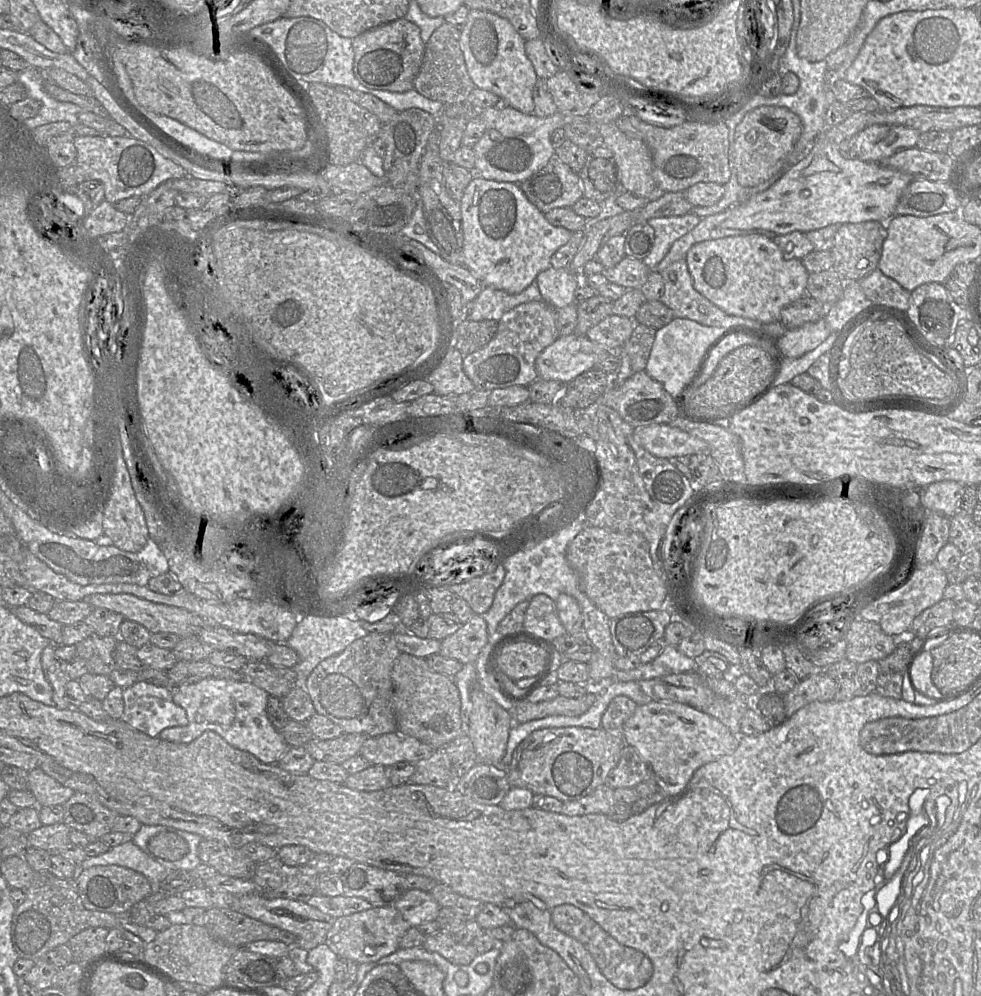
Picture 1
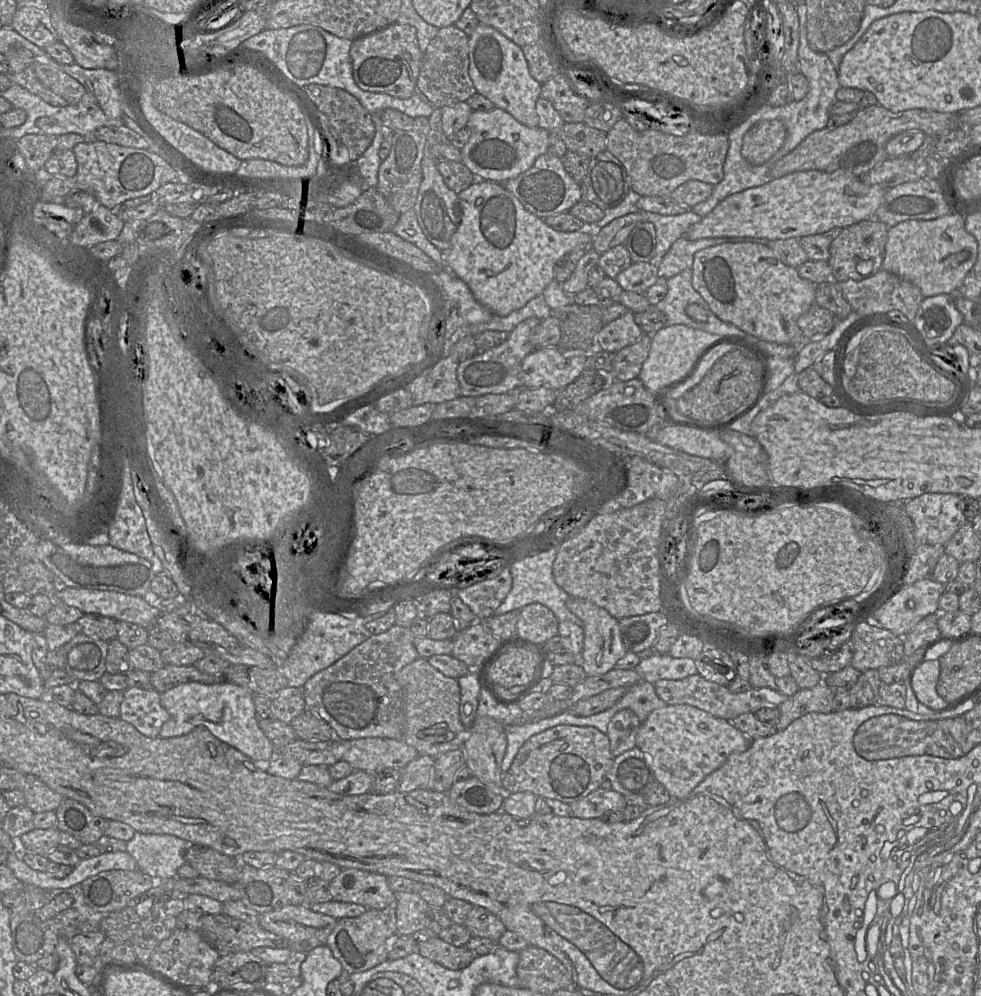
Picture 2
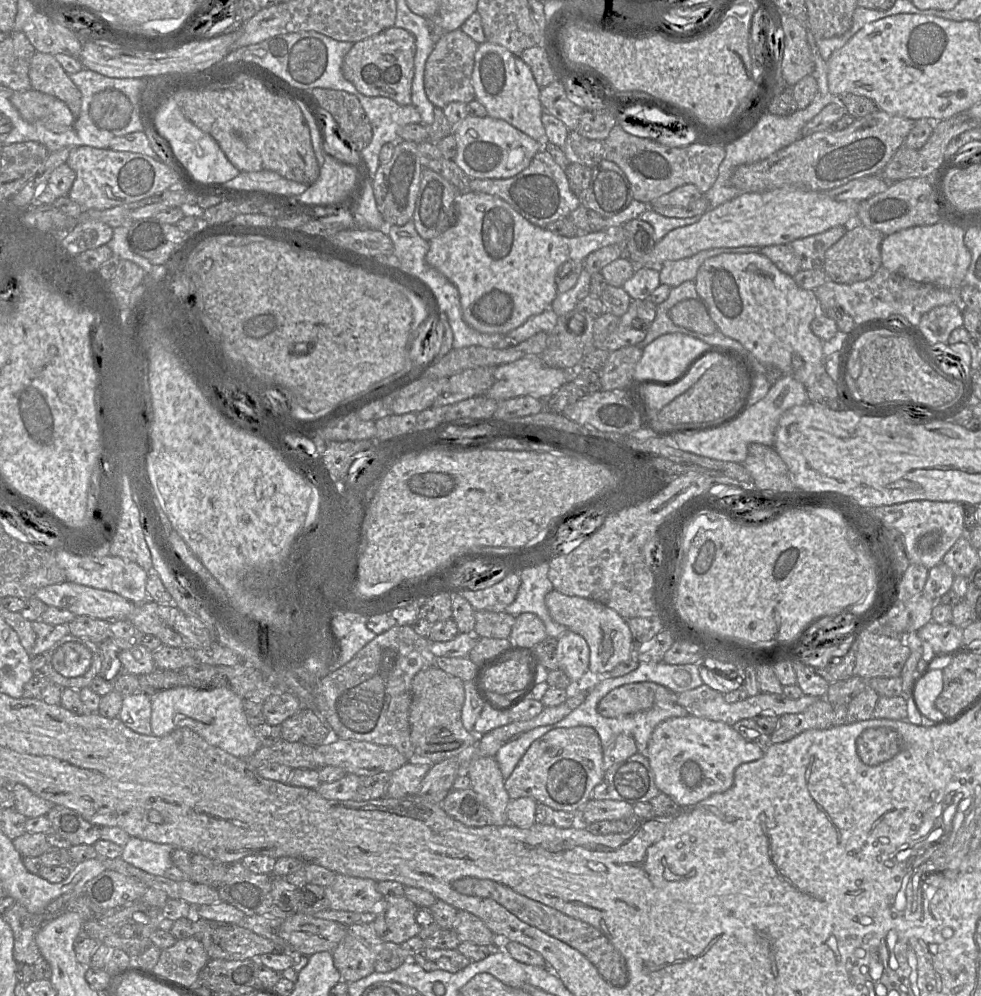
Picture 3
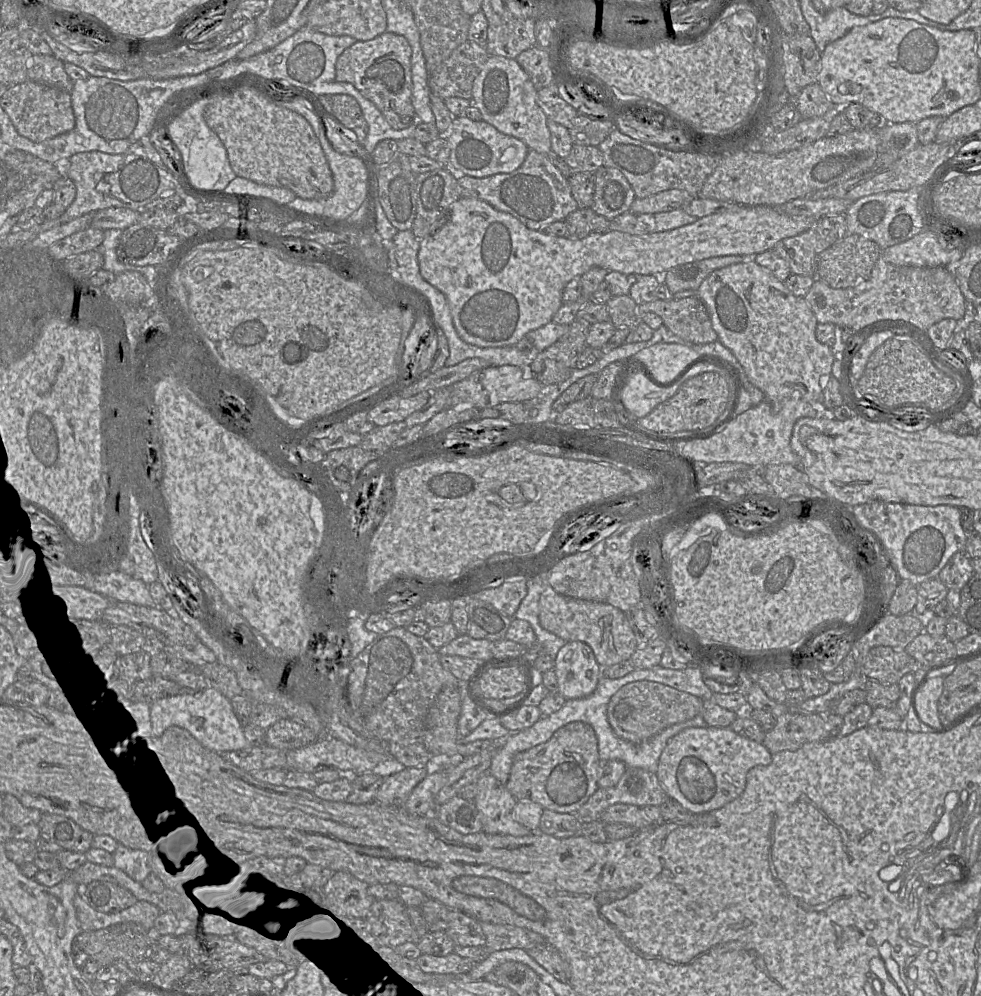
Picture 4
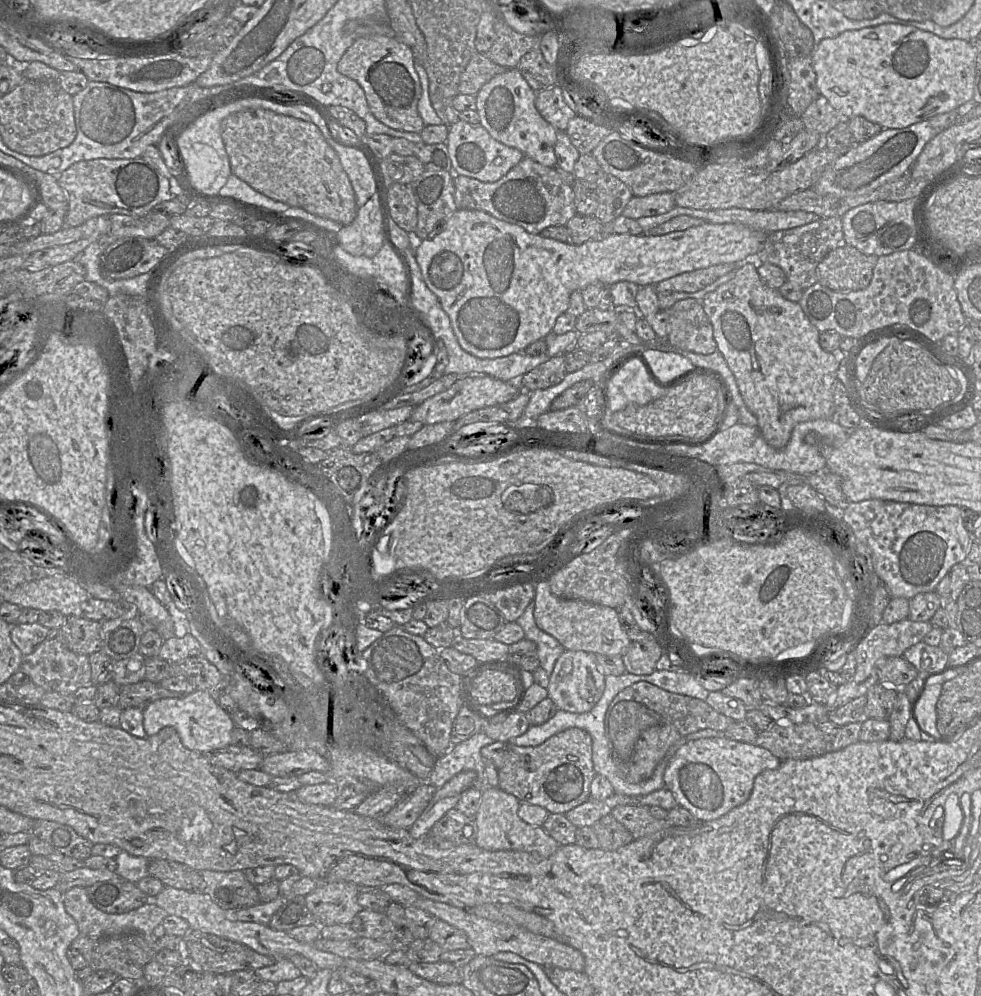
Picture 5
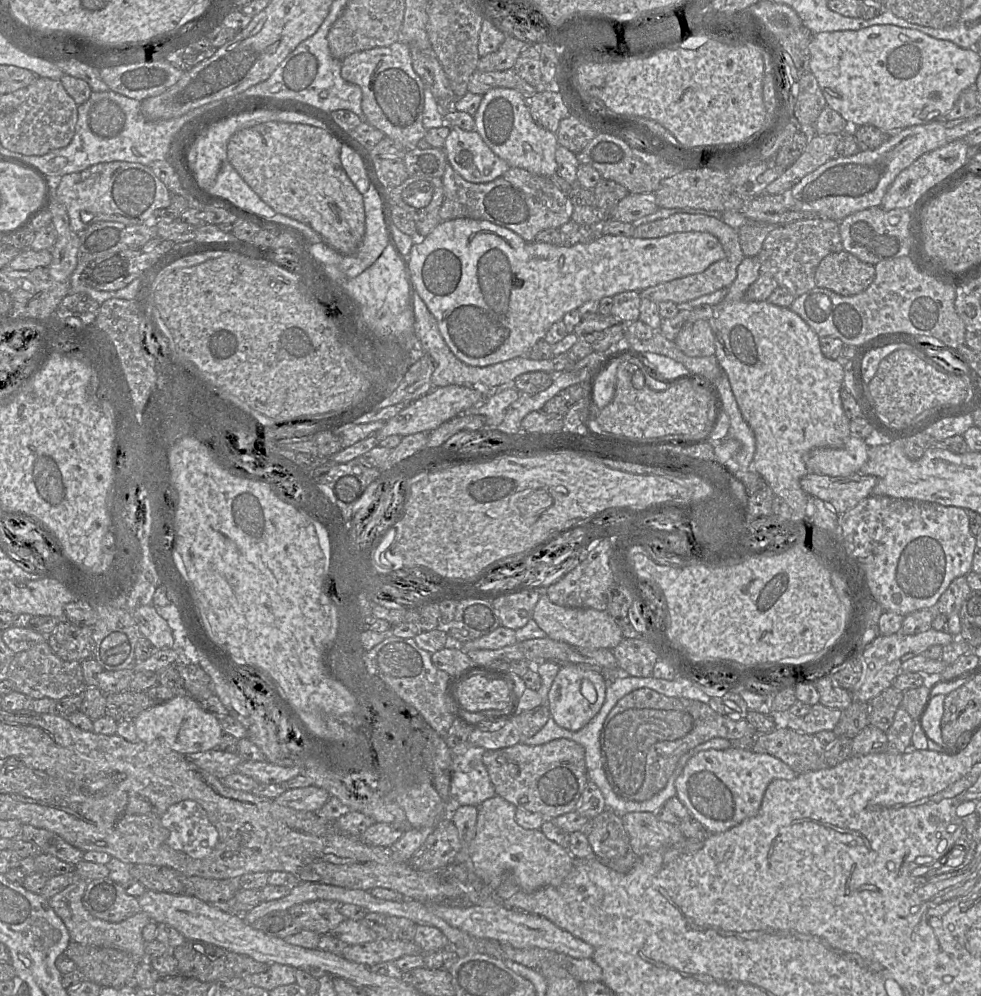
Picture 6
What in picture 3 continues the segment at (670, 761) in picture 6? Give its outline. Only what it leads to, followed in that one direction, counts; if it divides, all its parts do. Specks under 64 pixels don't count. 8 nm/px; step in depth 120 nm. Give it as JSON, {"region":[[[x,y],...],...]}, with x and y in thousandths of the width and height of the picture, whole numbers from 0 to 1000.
{"region":[[[650,685],[623,693],[612,703],[609,714],[618,721],[629,721],[689,705],[690,697],[680,690],[667,685]]]}

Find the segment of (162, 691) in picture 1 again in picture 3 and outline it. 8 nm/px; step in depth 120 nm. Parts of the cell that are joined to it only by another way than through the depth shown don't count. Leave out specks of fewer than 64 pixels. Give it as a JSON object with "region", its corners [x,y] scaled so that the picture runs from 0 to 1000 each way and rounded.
{"region":[[[139,696],[126,700],[120,721],[136,734],[155,738],[154,732],[155,700]]]}

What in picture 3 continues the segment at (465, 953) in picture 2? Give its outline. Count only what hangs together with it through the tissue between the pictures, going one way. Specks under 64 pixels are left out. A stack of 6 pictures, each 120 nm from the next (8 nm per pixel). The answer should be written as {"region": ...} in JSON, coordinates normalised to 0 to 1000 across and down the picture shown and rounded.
{"region":[[[431,951],[418,964],[421,964],[433,975],[453,974],[459,977],[466,977],[479,967],[479,964],[466,953],[457,954],[434,951]]]}

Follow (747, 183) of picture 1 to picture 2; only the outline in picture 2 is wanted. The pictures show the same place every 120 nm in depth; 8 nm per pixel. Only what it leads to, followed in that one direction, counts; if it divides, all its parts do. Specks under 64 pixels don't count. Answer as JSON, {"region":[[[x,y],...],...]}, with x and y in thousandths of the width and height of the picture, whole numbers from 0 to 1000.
{"region":[[[776,120],[759,134],[755,156],[768,167],[778,166],[798,147],[800,139],[796,120]]]}

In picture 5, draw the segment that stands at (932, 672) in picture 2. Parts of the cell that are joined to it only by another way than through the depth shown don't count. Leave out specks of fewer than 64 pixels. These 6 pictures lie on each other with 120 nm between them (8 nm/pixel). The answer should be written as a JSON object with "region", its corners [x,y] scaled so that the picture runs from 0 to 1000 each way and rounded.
{"region":[[[960,687],[942,690],[938,700],[931,706],[931,718],[938,732],[955,743],[962,742],[955,730],[954,708],[960,696]]]}

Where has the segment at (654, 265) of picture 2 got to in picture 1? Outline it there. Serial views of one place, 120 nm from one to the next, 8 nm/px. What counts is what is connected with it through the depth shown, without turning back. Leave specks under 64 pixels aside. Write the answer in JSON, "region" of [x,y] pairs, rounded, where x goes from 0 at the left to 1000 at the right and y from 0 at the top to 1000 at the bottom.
{"region":[[[637,257],[625,269],[617,269],[615,275],[621,283],[637,289],[652,290],[660,282],[663,269],[654,261]]]}

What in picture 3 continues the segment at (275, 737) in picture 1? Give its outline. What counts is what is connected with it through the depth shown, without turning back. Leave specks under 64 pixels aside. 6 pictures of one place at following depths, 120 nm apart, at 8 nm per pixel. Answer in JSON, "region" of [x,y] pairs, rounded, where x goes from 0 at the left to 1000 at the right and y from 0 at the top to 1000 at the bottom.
{"region":[[[186,689],[162,695],[155,700],[155,738],[167,739],[182,731],[193,731],[213,747],[245,762],[253,762],[266,747],[248,713],[249,703],[229,690]]]}

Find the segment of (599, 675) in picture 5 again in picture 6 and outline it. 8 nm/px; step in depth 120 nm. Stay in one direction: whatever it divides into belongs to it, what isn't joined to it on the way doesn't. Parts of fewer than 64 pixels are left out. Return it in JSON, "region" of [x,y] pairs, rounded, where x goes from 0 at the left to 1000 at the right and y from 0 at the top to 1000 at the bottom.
{"region":[[[599,667],[571,668],[559,696],[559,711],[571,730],[589,734],[612,714],[618,700],[620,681],[615,674],[603,673],[603,669]]]}

